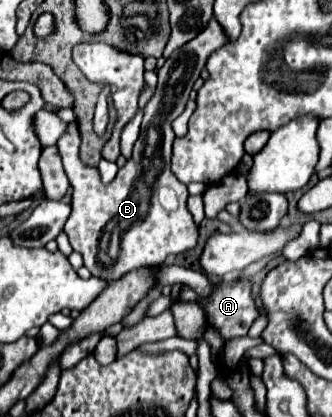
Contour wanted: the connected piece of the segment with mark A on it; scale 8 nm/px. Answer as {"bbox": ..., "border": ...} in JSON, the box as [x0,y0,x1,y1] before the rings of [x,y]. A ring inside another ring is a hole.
{"bbox":[179,278,259,342],"border":[[[233,278],[233,280],[221,280],[217,284],[211,284],[213,290],[207,298],[199,296],[191,286],[181,286],[181,292],[179,292],[179,302],[197,302],[203,312],[205,312],[205,322],[207,326],[215,328],[223,342],[227,340],[233,340],[233,338],[239,338],[239,336],[247,336],[251,324],[255,322],[255,318],[259,316],[259,308],[253,300],[253,294],[251,294],[251,280],[241,280],[241,278]]]}

